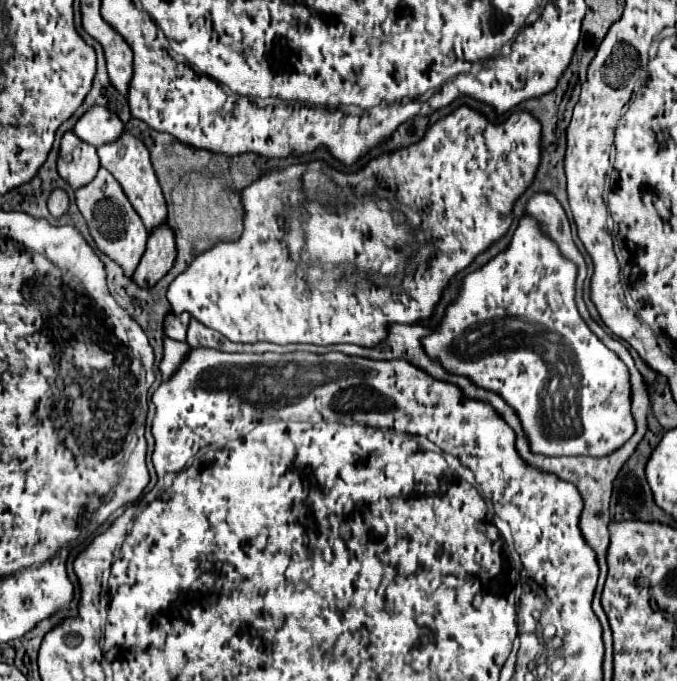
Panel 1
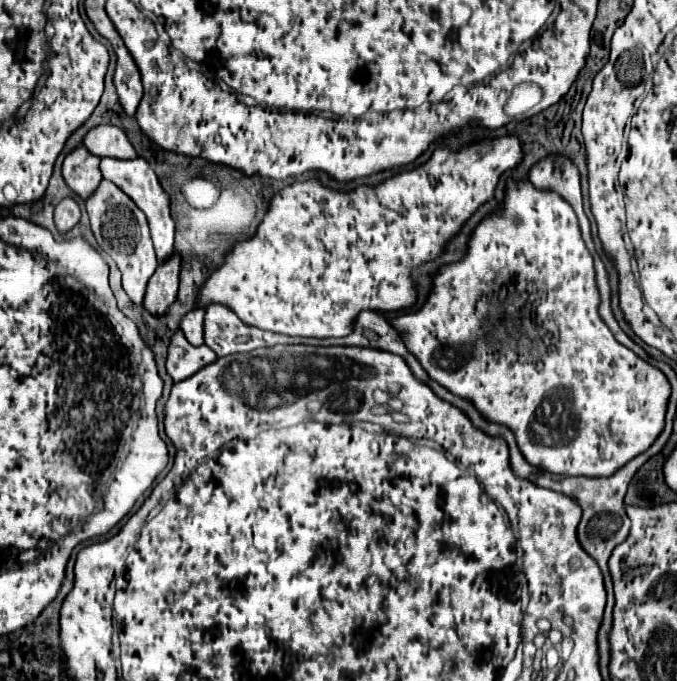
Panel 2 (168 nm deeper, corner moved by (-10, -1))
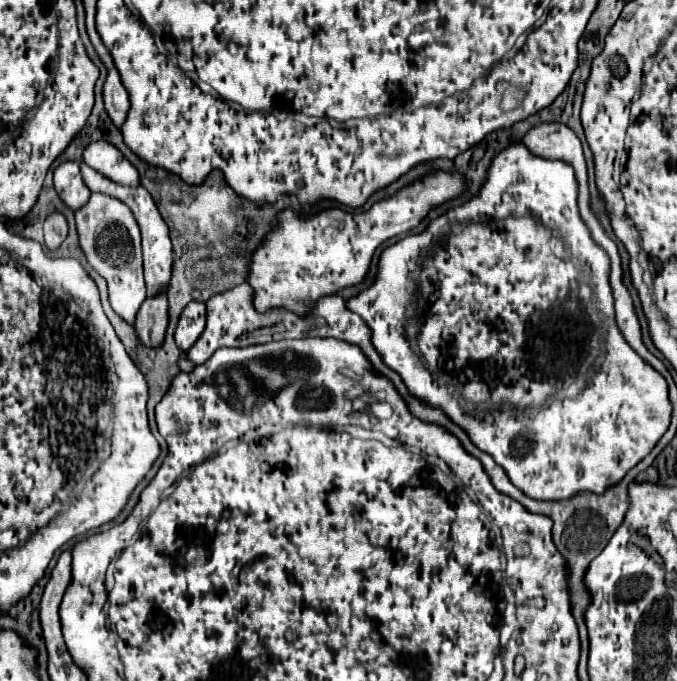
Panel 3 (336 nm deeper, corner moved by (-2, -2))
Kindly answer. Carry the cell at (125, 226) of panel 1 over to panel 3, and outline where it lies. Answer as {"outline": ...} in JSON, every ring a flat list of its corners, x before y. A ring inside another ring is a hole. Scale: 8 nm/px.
{"outline":[[93,193,89,203,75,211,77,231,81,249,91,267,95,267,109,285,109,303,111,307,127,321,135,323,135,315,141,303,147,297,145,281,143,281,143,261,141,261,141,235,131,209,125,203,113,199,111,195]]}

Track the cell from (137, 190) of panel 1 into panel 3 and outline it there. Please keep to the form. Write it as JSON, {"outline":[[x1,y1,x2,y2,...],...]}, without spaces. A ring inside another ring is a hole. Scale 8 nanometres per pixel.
{"outline":[[81,163,81,175,87,183,87,187,91,191,97,193,107,193,123,203,127,203,127,207,133,211,139,227,141,227,141,239,143,239,143,269,144,279,147,283,147,297,157,295,159,291,167,289,169,277,171,277,171,265,173,265,173,253,171,253,171,241,169,241,169,229,153,201,153,197,149,195,149,191,139,185,139,187,123,187,119,183,111,183,111,179,107,179,105,175,99,175,99,171,91,171,91,167,87,167,85,163]]}

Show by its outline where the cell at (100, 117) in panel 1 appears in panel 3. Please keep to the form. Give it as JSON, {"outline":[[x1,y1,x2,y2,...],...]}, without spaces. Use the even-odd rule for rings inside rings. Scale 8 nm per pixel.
{"outline":[[107,141,89,143,83,151,83,161,97,169,99,173,107,175,111,181,121,185,139,185,139,175,135,167,127,161,127,157]]}

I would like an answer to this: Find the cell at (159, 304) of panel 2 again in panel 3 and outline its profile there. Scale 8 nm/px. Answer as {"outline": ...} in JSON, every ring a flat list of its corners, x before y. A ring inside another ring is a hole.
{"outline":[[155,295,151,299,145,299,135,321,135,331,139,339,149,345,157,347,163,343,165,329,167,329,167,295]]}

